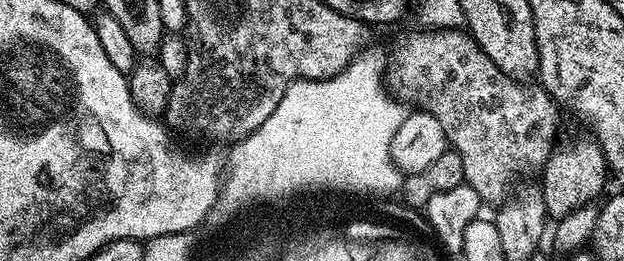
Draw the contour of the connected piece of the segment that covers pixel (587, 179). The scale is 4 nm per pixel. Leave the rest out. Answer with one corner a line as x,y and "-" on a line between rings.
587,136
588,138
572,138
569,142
561,141
559,145
553,149
551,156
542,167
542,175
544,179
538,182
540,191
542,192
542,200
546,204
546,212
553,219
559,220
567,216
570,212
574,212
578,208
591,205
597,200
600,192
604,188
604,170
606,174
606,163
604,161
604,153
600,147
600,143
595,137

